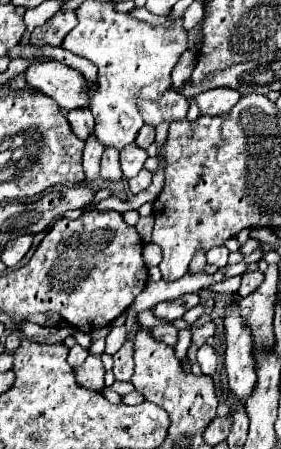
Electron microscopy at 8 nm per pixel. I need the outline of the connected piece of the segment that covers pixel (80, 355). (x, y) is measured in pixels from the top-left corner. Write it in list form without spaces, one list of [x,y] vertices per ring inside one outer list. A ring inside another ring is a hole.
[[[74,345],[74,347],[70,349],[70,353],[68,353],[68,363],[70,363],[72,367],[78,367],[78,365],[84,363],[86,355],[88,355],[88,349],[84,349],[84,347],[80,347],[80,345]]]

